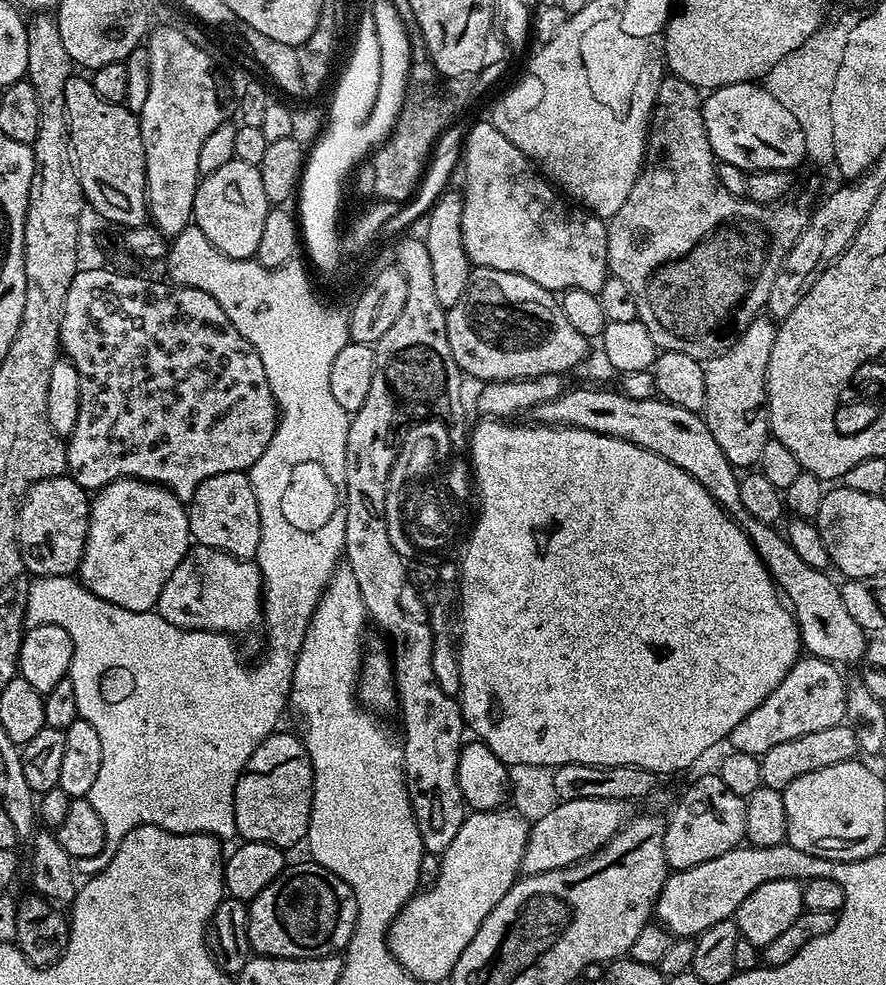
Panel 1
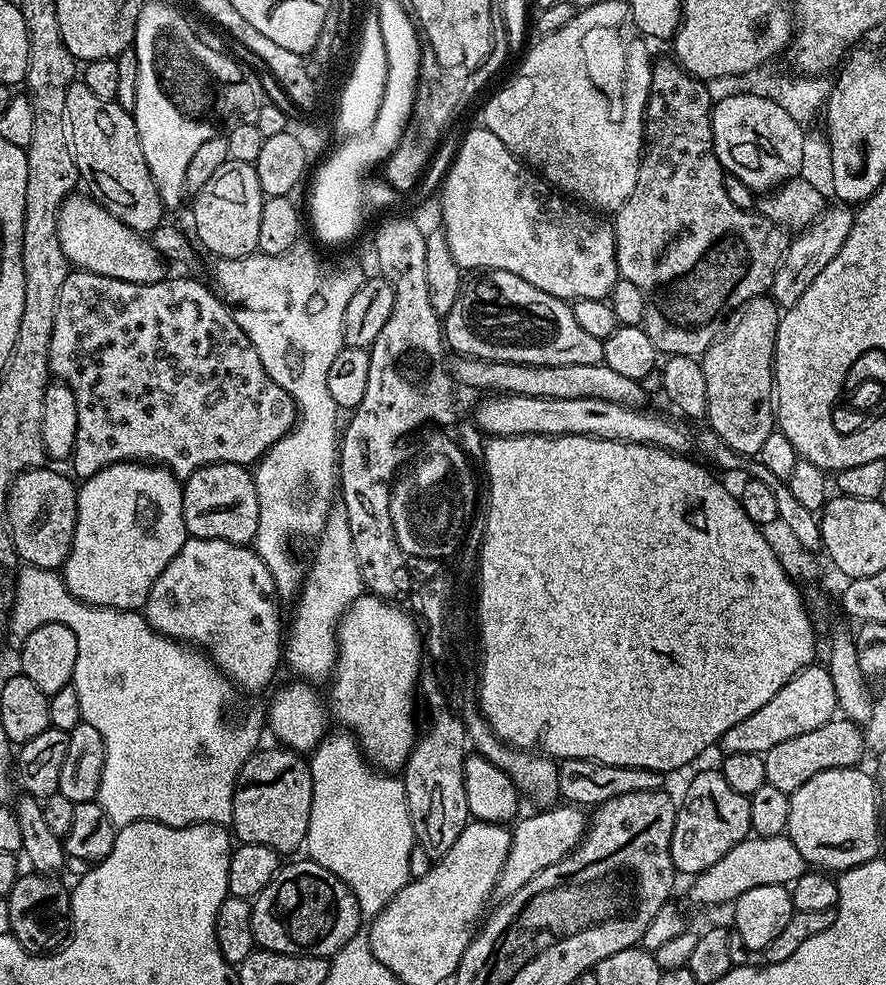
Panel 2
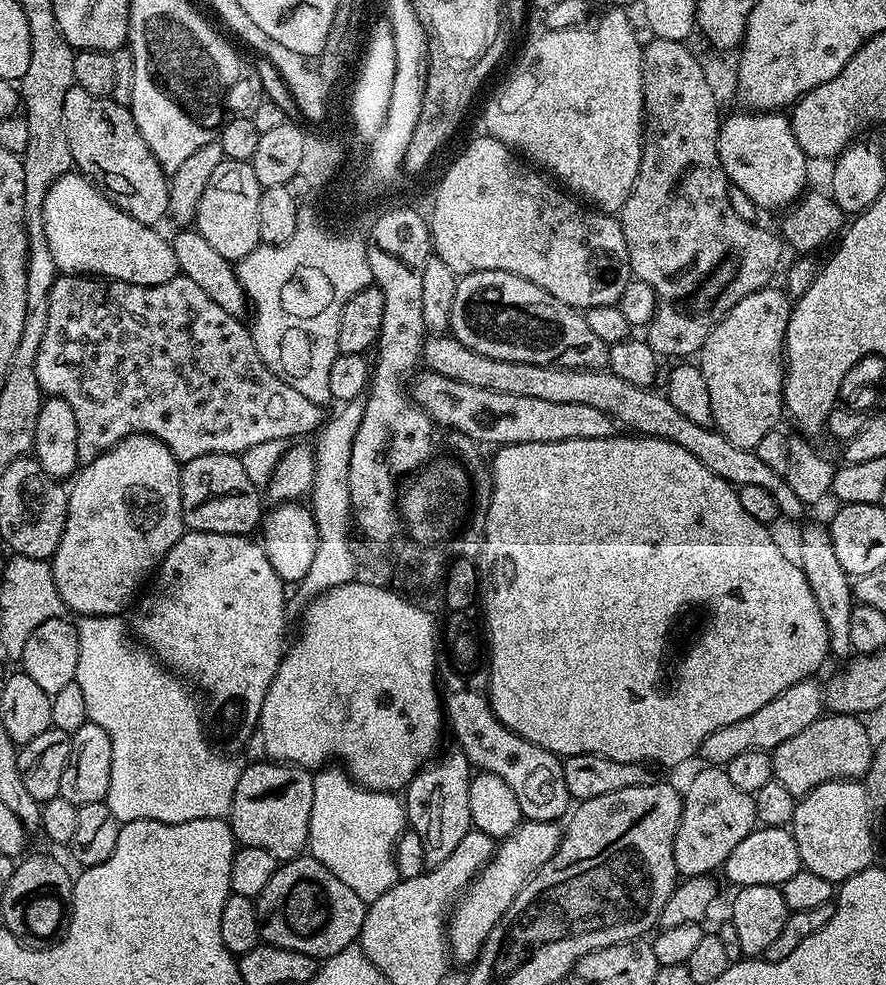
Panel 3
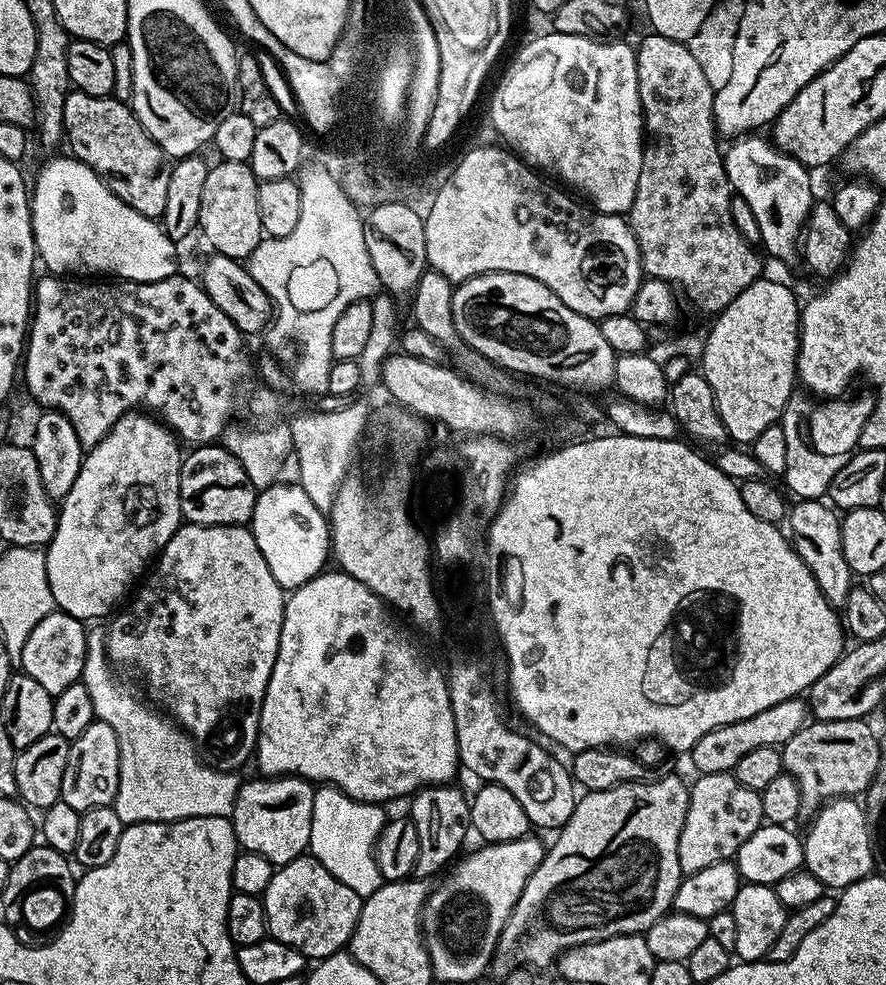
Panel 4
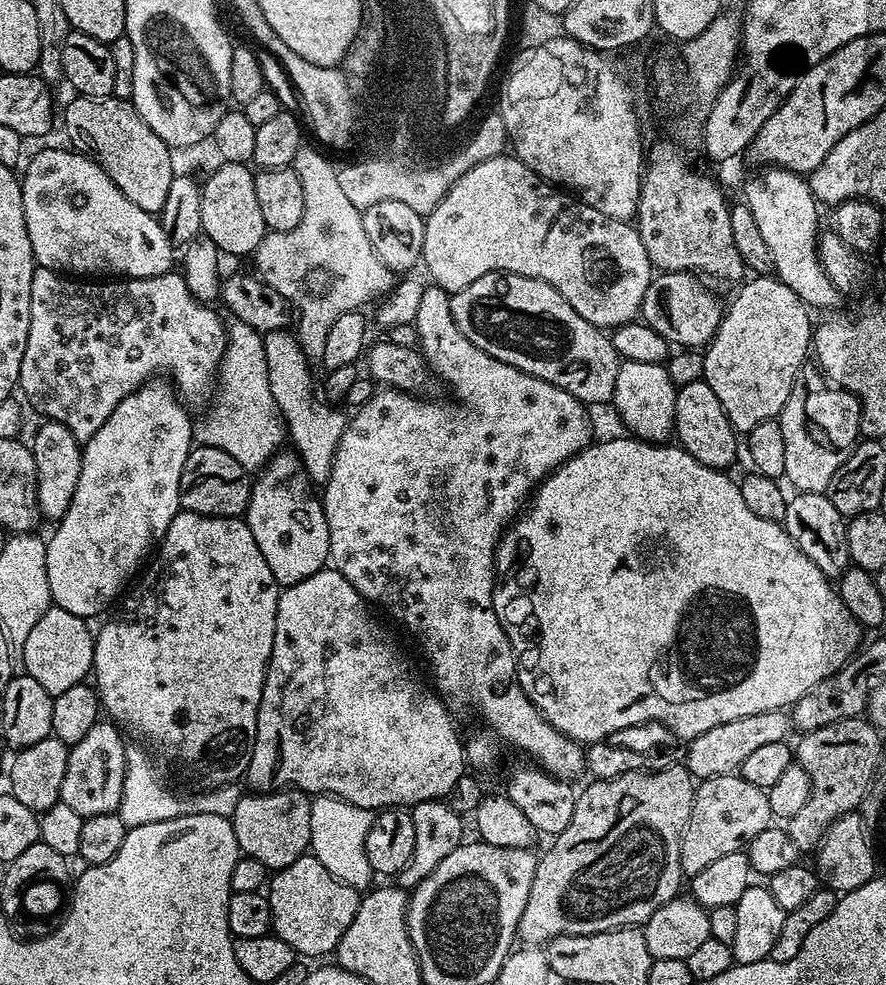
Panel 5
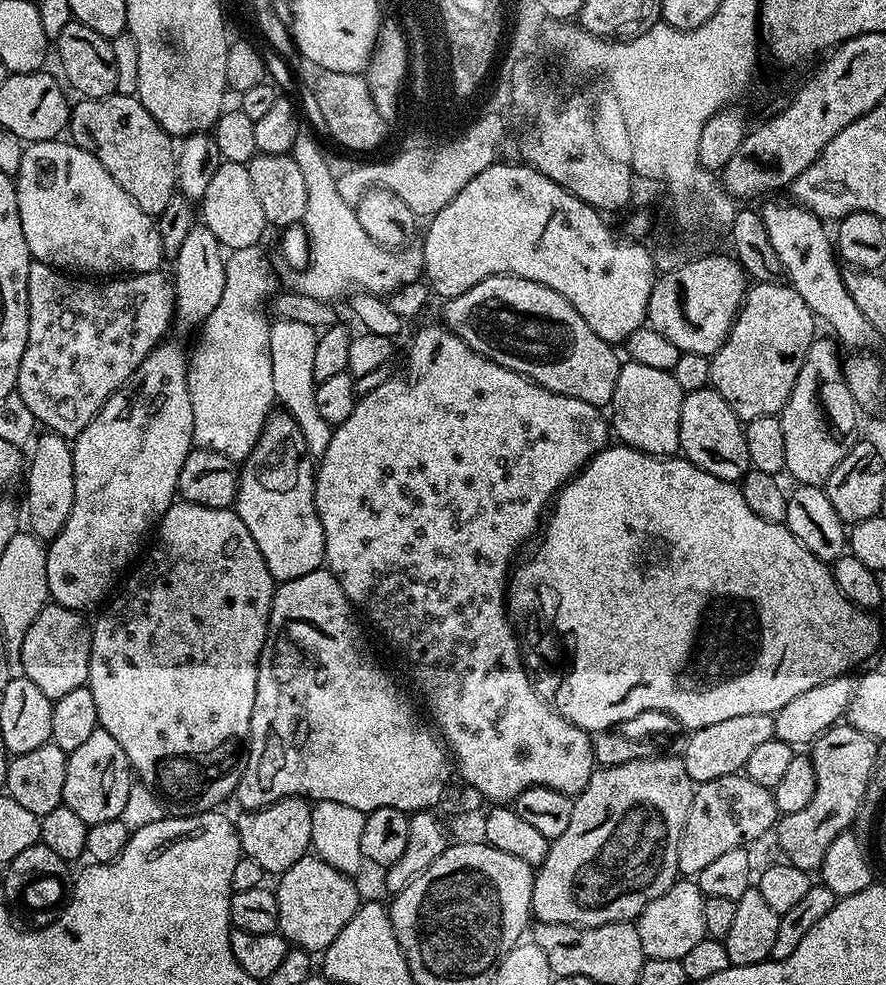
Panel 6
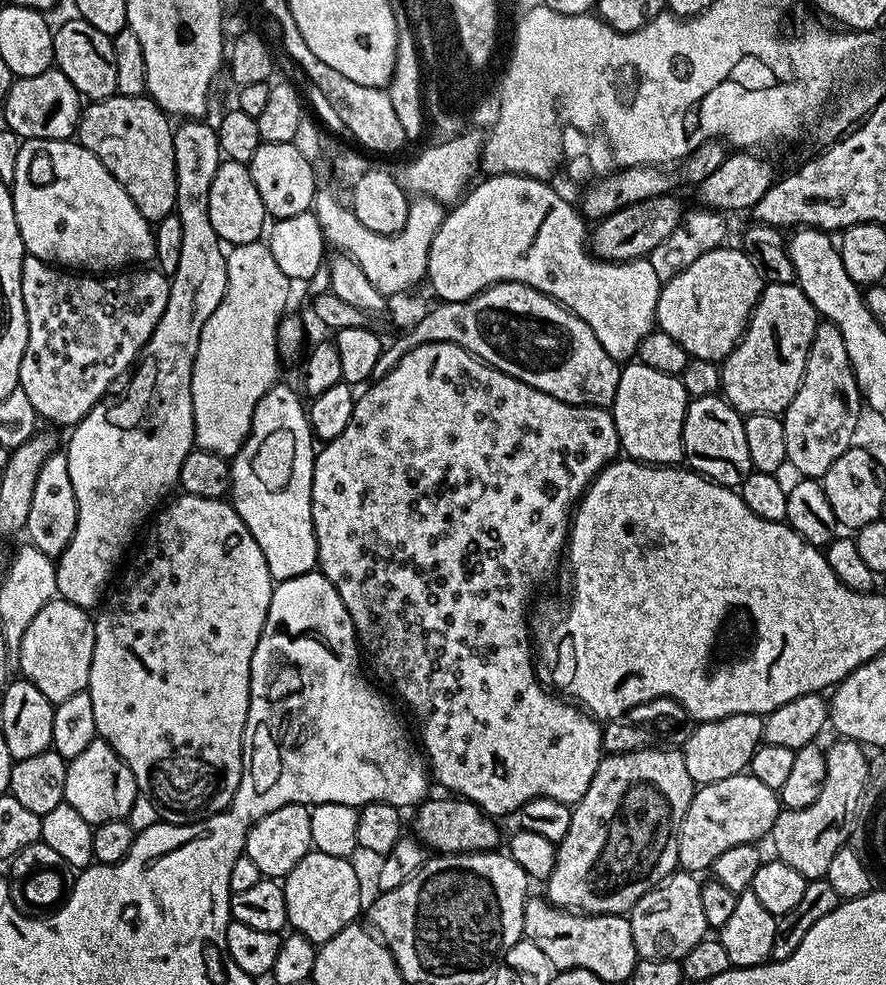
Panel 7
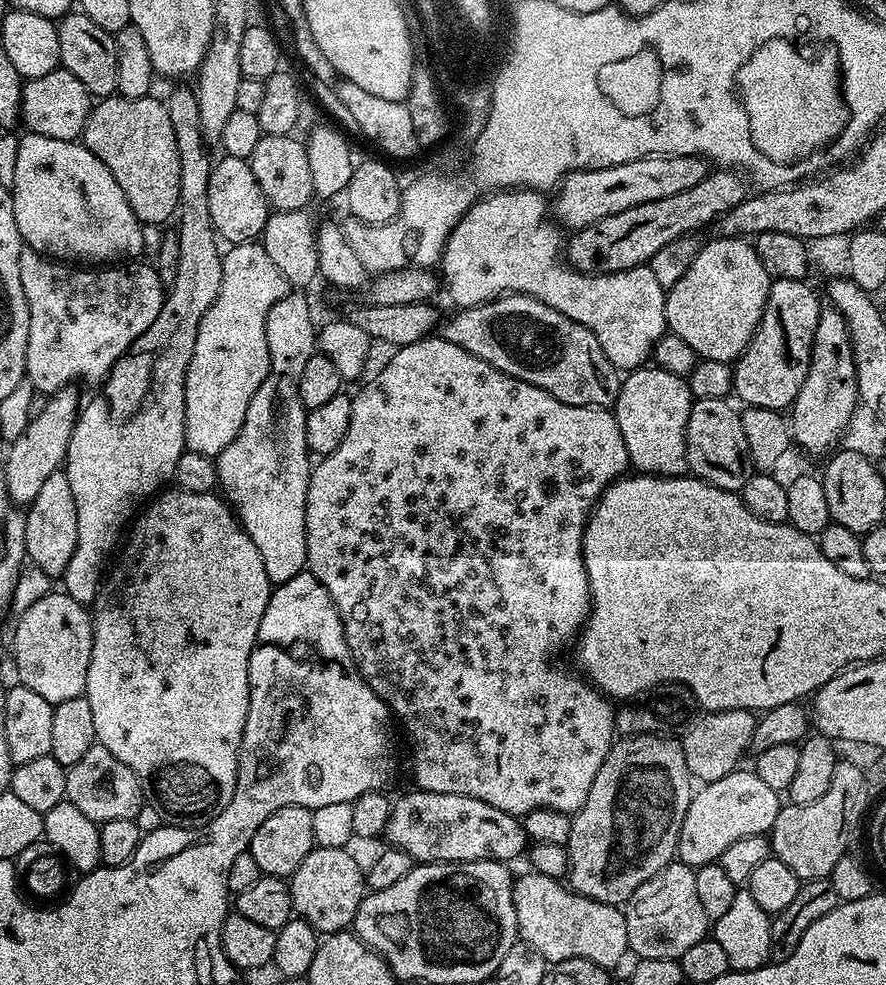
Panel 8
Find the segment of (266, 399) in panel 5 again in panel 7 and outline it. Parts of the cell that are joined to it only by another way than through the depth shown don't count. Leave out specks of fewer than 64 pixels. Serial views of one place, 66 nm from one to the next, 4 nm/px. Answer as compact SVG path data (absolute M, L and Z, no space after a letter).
M265 241L233 245L226 258L227 294L203 326L194 374L191 375L191 401L194 402L195 447L228 460L236 456L248 437L254 408L262 395L277 383L280 366L276 346L277 326L280 317L287 311L292 281L279 268Z

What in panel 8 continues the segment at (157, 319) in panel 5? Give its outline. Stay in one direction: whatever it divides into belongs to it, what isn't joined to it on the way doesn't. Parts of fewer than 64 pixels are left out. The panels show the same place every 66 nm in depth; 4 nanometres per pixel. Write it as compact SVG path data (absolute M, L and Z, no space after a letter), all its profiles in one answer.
M27 246L21 247L20 257L18 258L18 278L22 278L22 294L26 294L26 306L30 310L30 334L26 342L26 366L24 371L37 393L51 394L61 392L63 388L75 385L77 383L75 380L85 380L88 384L97 383L96 385L99 385L107 377L108 373L112 371L112 367L127 354L129 346L139 336L146 334L146 330L150 330L154 318L158 318L158 314L164 305L166 286L158 278L155 267L151 263L136 263L140 262L132 262L129 268L120 268L124 266L100 266L97 268L92 266L73 266L71 263L43 256L41 252L35 252Z

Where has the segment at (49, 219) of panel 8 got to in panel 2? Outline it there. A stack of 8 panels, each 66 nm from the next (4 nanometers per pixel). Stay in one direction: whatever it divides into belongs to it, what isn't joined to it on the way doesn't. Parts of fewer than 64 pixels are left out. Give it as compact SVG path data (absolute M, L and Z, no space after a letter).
M73 194L65 200L58 214L58 242L62 242L62 250L66 254L69 265L85 272L93 272L106 278L118 278L122 282L134 282L135 284L153 284L165 279L166 260L141 233L135 232L130 226L126 226L114 214L110 214L102 205L87 195Z

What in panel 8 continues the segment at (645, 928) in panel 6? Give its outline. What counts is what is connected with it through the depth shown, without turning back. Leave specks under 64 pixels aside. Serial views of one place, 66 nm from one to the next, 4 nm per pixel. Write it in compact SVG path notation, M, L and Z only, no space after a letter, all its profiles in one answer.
M679 862L667 864L654 878L642 882L638 890L626 901L626 938L633 957L666 958L679 960L694 942L705 939L710 932L710 921L698 898L696 873Z

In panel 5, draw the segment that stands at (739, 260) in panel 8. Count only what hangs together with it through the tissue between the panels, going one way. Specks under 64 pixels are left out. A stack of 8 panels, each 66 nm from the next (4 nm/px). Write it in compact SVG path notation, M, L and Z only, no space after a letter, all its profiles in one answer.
M660 272L653 275L640 307L643 323L658 330L669 345L703 349L714 338L722 315L722 300L720 304L719 298L707 286L699 275L690 272Z

